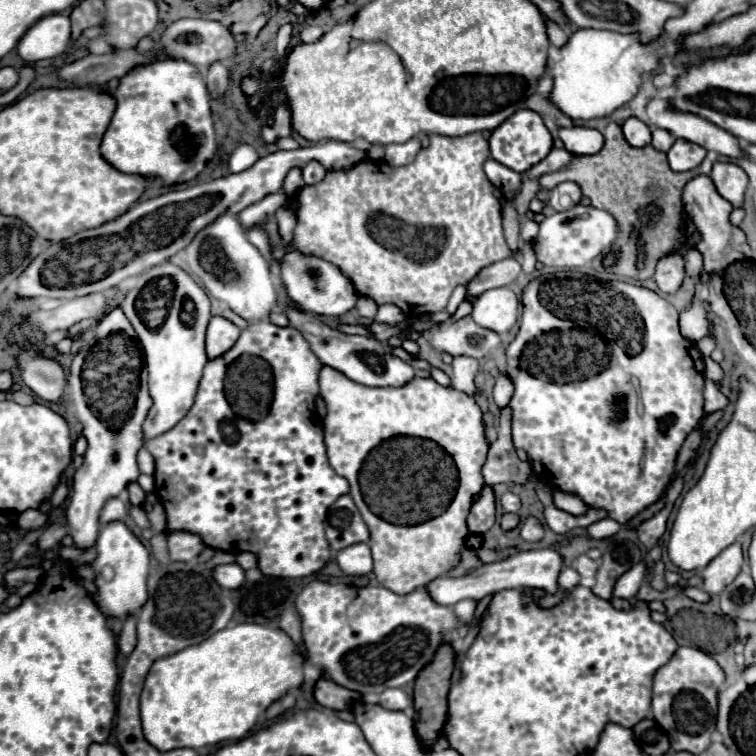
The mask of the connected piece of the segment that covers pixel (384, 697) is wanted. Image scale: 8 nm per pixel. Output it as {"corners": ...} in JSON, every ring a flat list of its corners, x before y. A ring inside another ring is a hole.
{"corners":[[388,689,378,697,378,703,382,707,388,707,390,711,404,711,412,705,412,699,404,689]]}

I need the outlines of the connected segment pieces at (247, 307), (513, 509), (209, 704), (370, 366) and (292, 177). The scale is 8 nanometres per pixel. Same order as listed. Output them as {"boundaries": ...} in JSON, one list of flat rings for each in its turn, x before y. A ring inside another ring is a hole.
{"boundaries":[[[232,213,220,215,204,231,198,231,192,243,186,247,186,263,190,273,202,279,206,293,214,299,230,305,246,321,268,319,268,313,276,307,276,289,270,277,270,267,258,249,248,241,244,227]],[[510,491,500,497,500,505,506,513,518,513,520,511,520,499,518,499,518,495,514,495]],[[258,623,226,627,200,645,152,665,140,699,144,735,158,751,240,741,274,701,304,683,304,661,280,627]],[[290,305,286,309,286,317,288,317,292,327,302,331,304,339,310,343,310,349,314,351,314,355,320,359,322,365,334,367,336,371,344,373,348,379,352,379,360,385,368,385,368,387,402,387,402,385,410,383,416,375,412,365,408,365,406,361,402,361,402,359,398,359,390,353,390,347,386,343,380,343,376,339,362,337,362,335,342,333,342,331,326,325,318,317,310,315,310,313,304,313,302,309,298,309,294,305]],[[296,167,296,169,292,169,288,175,286,175,286,179,284,179,284,187,282,187,282,191,286,193,286,195,296,195,296,191,300,191,300,187,304,187,306,183,302,181,302,175,300,175,300,169]]]}

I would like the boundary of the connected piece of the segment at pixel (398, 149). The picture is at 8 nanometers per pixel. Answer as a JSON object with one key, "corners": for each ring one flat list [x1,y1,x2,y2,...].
{"corners":[[412,137,410,141,406,143,392,143,392,145,386,145,386,157,384,161,398,167,398,165,408,165,414,161,416,153,420,151,420,139,418,137]]}

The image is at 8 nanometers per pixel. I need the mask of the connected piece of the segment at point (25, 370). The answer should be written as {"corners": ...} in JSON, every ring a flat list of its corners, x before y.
{"corners":[[22,351,18,357,24,383,46,401,60,401,66,393,64,369,54,359,38,357,34,351]]}

